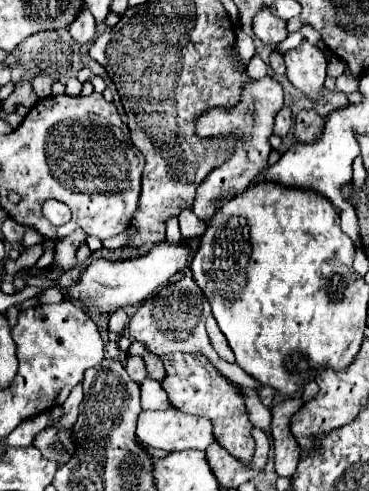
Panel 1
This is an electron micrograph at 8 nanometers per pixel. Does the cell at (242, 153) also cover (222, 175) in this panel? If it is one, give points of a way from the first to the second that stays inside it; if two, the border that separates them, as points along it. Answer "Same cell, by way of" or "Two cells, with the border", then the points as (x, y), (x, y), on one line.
Same cell, by way of (232, 166)

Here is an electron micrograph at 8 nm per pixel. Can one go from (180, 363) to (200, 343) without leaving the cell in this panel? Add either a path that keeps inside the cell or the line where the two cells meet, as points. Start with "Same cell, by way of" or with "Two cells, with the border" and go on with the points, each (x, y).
Two cells, with the border (161, 357), (175, 352), (202, 354), (213, 363), (213, 365), (220, 371), (222, 376), (225, 376), (232, 383), (242, 388)

